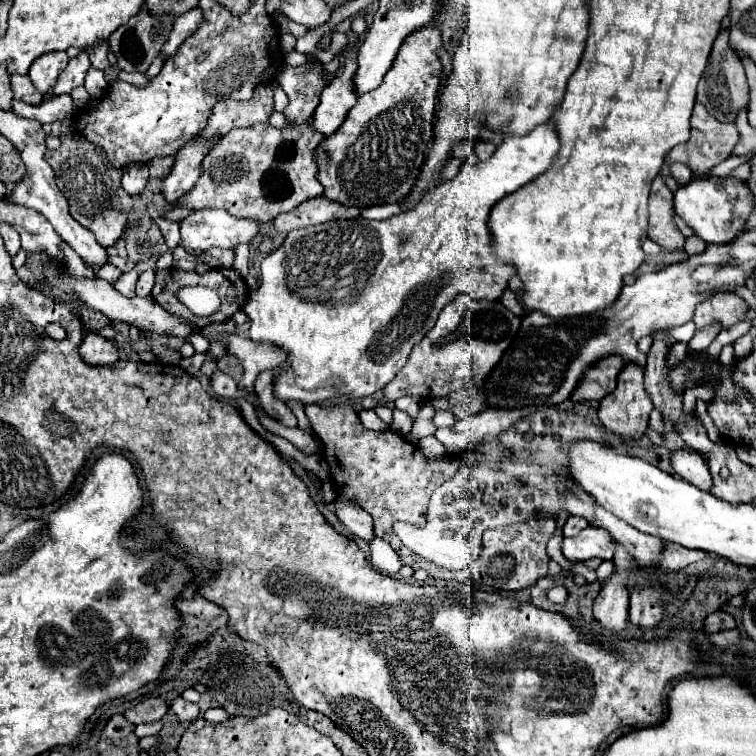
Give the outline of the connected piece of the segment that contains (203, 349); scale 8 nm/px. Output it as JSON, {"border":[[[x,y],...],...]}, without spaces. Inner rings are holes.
{"border":[[[198,333],[189,335],[186,340],[192,344],[197,353],[207,353],[209,349],[208,340]]]}

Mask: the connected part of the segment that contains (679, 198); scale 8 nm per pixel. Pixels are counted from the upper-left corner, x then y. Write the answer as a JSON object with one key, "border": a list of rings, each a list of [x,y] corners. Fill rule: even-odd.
{"border":[[[712,177],[690,181],[674,193],[676,215],[682,217],[694,233],[706,243],[730,243],[744,227],[752,211],[752,195],[744,181],[732,177]]]}

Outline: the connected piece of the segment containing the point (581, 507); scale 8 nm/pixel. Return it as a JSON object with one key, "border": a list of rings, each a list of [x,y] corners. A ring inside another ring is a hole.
{"border":[[[574,491],[574,493],[566,493],[566,503],[564,509],[570,515],[580,515],[584,517],[590,525],[592,525],[592,509],[596,509],[596,499],[584,491]]]}

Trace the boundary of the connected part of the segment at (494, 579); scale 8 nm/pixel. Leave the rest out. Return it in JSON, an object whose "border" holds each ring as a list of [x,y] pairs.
{"border":[[[544,517],[544,521],[534,521],[532,529],[514,529],[512,535],[504,535],[504,531],[498,531],[486,541],[482,541],[482,555],[470,565],[470,577],[476,583],[490,585],[494,589],[504,591],[518,591],[524,587],[530,587],[538,581],[538,577],[548,575],[548,553],[546,543],[552,537],[556,525],[552,525],[552,517]]]}

